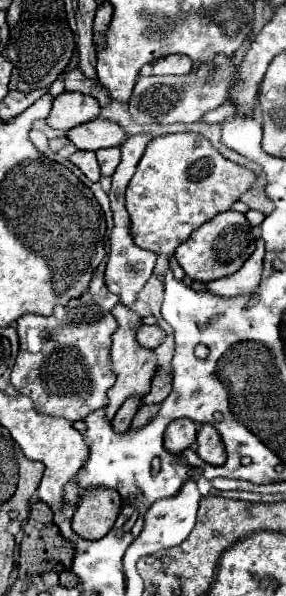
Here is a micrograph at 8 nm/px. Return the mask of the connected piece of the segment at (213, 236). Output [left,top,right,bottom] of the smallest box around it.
[175,209,255,281]

